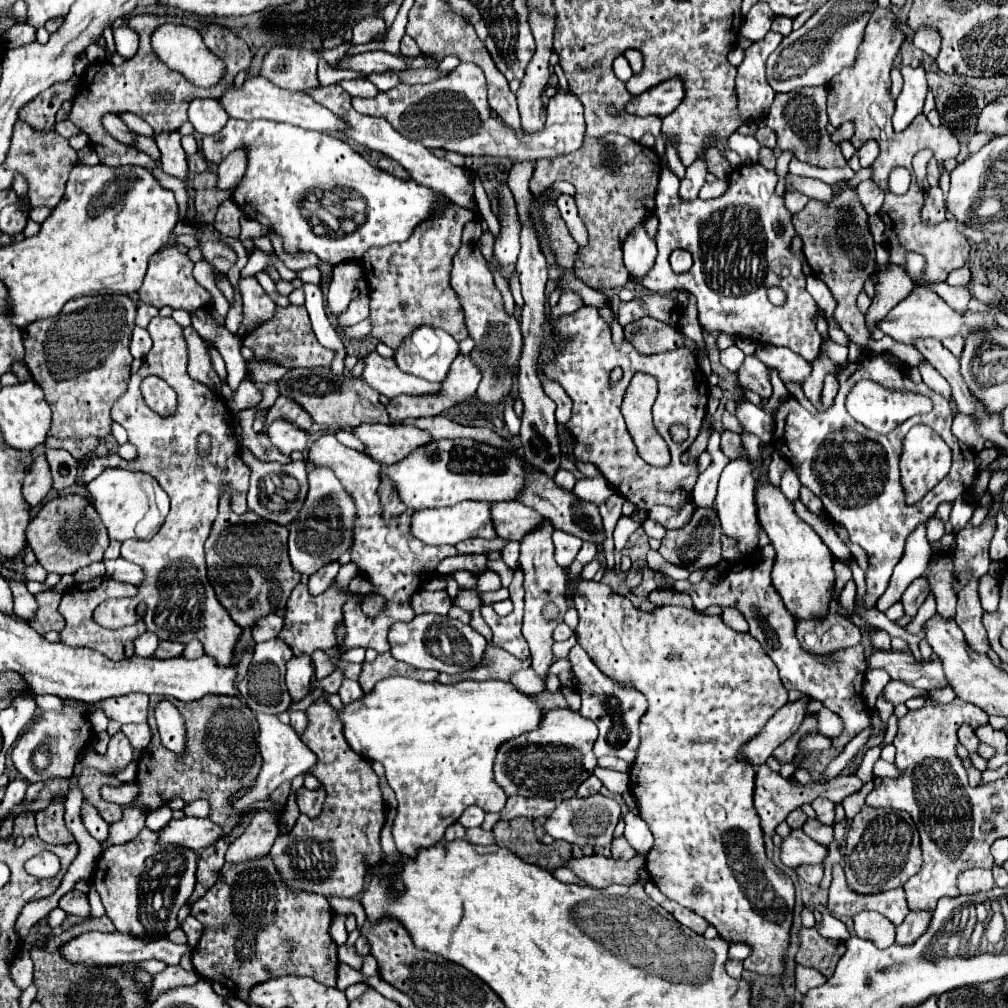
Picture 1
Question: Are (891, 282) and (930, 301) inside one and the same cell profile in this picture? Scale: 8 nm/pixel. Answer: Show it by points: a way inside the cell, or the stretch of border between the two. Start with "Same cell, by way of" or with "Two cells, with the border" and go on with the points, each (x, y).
Two cells, with the border (877, 330), (876, 322), (884, 319), (889, 314), (889, 311), (894, 309), (903, 299), (906, 299), (916, 286)

